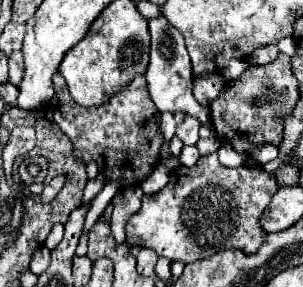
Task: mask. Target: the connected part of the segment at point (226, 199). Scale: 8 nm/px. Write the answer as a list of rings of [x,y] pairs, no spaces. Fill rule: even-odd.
[[[217,153],[205,155],[191,169],[183,165],[173,169],[169,183],[159,193],[143,197],[141,209],[133,213],[125,225],[127,243],[131,247],[141,245],[153,249],[159,257],[167,257],[171,261],[181,261],[181,263],[193,263],[221,249],[241,249],[247,255],[255,255],[267,237],[267,231],[261,227],[261,217],[275,193],[277,193],[275,177],[263,171],[261,167],[243,165],[237,169],[229,169],[219,163]]]

